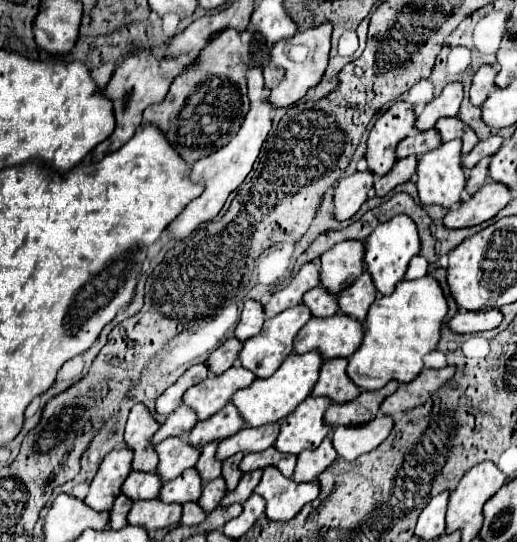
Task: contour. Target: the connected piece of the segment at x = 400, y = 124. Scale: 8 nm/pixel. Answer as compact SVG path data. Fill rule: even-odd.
M394 103L386 113L378 117L366 141L368 147L364 157L368 161L368 171L382 177L392 169L396 163L394 149L404 137L416 131L414 121L416 117L410 103Z

